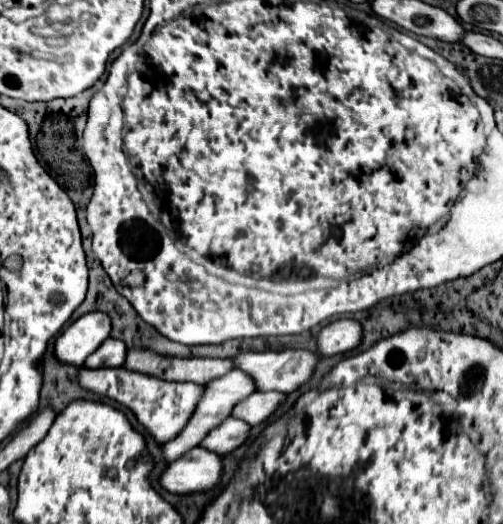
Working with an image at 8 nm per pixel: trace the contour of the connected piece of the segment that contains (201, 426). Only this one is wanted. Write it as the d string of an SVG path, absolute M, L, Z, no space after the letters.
M233 369L227 375L223 375L221 379L213 379L211 383L207 383L205 393L203 393L203 397L201 397L201 401L199 401L199 405L197 405L191 421L187 423L187 427L171 443L163 445L165 459L167 461L175 461L175 459L183 457L185 451L195 449L219 423L223 423L223 419L231 417L231 411L235 409L235 403L241 403L247 395L251 395L255 391L256 388L253 379L245 371L239 371L239 369Z

